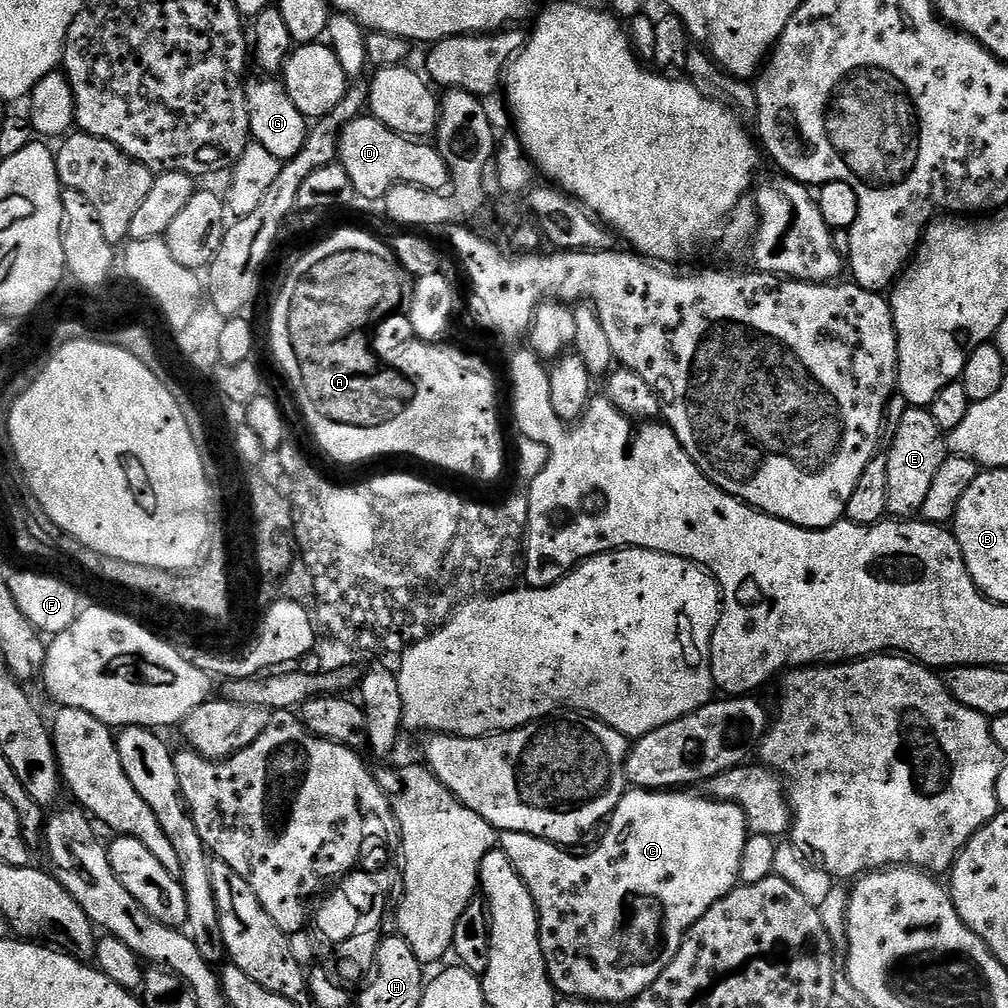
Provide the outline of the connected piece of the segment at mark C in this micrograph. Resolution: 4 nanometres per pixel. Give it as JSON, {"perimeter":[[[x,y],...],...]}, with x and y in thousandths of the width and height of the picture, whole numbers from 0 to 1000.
{"perimeter":[[[623,784],[613,796],[613,800],[607,805],[601,820],[598,822],[599,830],[595,833],[595,838],[588,845],[583,845],[580,849],[566,849],[566,844],[561,843],[557,838],[548,837],[545,833],[539,833],[533,829],[527,829],[521,825],[496,825],[494,829],[494,839],[510,855],[510,863],[522,875],[526,883],[526,891],[530,891],[530,899],[534,907],[534,919],[536,920],[536,938],[538,946],[542,954],[544,969],[548,971],[548,979],[552,981],[557,989],[569,992],[586,992],[592,997],[595,996],[619,996],[631,991],[657,962],[673,946],[673,938],[677,938],[679,929],[708,899],[708,895],[725,885],[731,880],[734,872],[734,852],[736,843],[740,839],[743,831],[742,816],[740,808],[730,798],[716,796],[705,793],[697,788],[686,790],[683,784]]]}

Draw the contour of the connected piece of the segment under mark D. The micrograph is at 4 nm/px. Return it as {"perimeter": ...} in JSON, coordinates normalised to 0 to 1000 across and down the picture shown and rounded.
{"perimeter":[[[368,113],[356,115],[337,130],[335,162],[347,173],[350,191],[361,198],[380,199],[382,192],[396,183],[410,183],[425,190],[439,191],[446,172],[438,153],[425,141],[396,135]]]}

